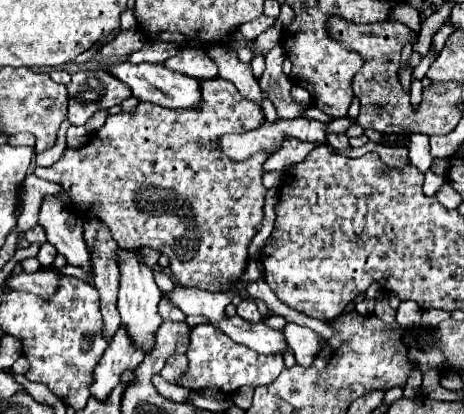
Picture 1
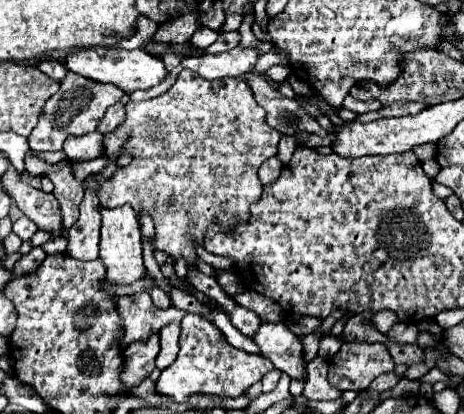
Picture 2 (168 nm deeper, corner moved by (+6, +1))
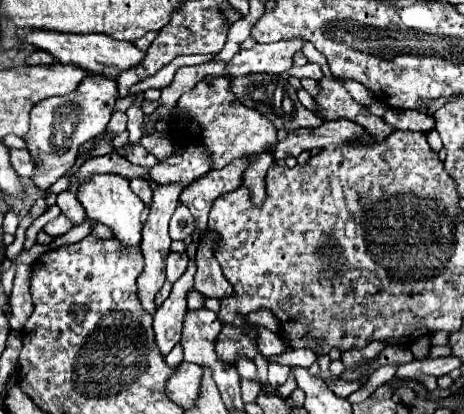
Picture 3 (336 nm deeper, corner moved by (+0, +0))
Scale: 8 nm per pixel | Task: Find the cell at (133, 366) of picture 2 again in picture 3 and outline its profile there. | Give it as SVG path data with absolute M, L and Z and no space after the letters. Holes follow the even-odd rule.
M190 261L186 273L172 285L170 297L158 307L154 315L154 337L156 337L156 345L162 357L166 357L170 349L180 341L182 319L186 311L186 293L194 285L192 283L194 273L196 273L196 265Z

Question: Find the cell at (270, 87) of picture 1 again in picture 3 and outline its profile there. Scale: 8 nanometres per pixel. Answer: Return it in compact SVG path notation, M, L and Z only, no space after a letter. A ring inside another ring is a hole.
M389 108L386 115L382 117L384 121L388 121L397 130L410 130L410 131L428 131L430 127L435 126L435 120L416 110L398 110Z

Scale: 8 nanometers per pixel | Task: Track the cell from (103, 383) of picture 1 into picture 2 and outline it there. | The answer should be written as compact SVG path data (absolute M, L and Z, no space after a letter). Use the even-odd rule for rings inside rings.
M136 292L130 296L118 298L118 312L124 322L122 346L132 344L134 340L146 340L152 332L160 332L172 320L180 320L186 312L174 306L162 310L156 308L150 300L150 292Z

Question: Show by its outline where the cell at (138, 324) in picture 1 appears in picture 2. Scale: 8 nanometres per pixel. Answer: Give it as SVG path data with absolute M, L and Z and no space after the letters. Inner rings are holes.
M130 204L118 208L104 208L98 206L102 216L102 240L100 240L100 258L108 268L108 280L114 284L130 284L144 276L146 268L142 262L142 240L140 240L140 226L138 216Z

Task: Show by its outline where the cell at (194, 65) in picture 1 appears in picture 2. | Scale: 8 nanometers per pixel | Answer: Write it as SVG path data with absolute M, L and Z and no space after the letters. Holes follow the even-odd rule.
M236 46L224 54L204 54L204 56L186 56L182 60L182 66L188 70L194 70L206 80L218 80L226 76L244 76L254 70L258 62L256 48L244 48Z

